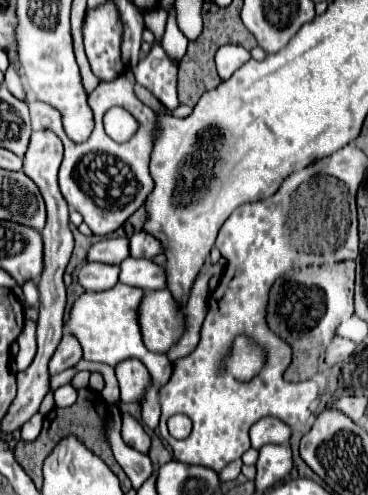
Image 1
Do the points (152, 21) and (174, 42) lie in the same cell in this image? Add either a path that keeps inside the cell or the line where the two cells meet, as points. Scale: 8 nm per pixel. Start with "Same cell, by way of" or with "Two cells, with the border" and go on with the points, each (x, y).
Two cells, with the border (161, 43), (162, 38), (165, 34), (169, 13)

